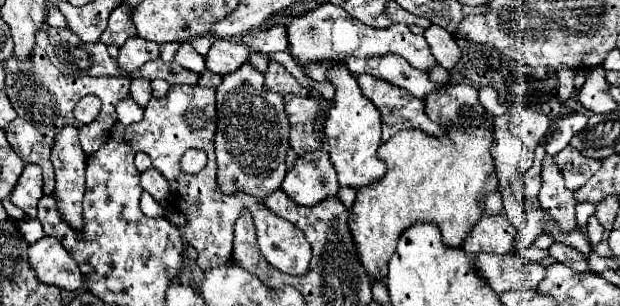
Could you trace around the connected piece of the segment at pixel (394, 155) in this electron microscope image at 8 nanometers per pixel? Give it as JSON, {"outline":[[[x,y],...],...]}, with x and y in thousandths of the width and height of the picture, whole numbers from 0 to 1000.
{"outline":[[[781,369],[777,408],[771,415],[716,415],[719,435],[713,448],[690,441],[687,428],[655,422],[613,474],[610,507],[623,526],[626,559],[619,585],[613,585],[613,598],[600,598],[600,611],[587,611],[587,624],[577,624],[574,657],[568,670],[568,722],[561,729],[577,814],[577,840],[587,859],[594,899],[600,899],[603,912],[623,905],[623,866],[639,814],[645,761],[674,722],[703,729],[713,748],[713,788],[719,801],[745,801],[752,761],[761,748],[761,735],[768,729],[768,716],[774,716],[781,690],[781,650],[803,618],[800,546],[794,546],[790,513],[794,415],[797,382]]]}

